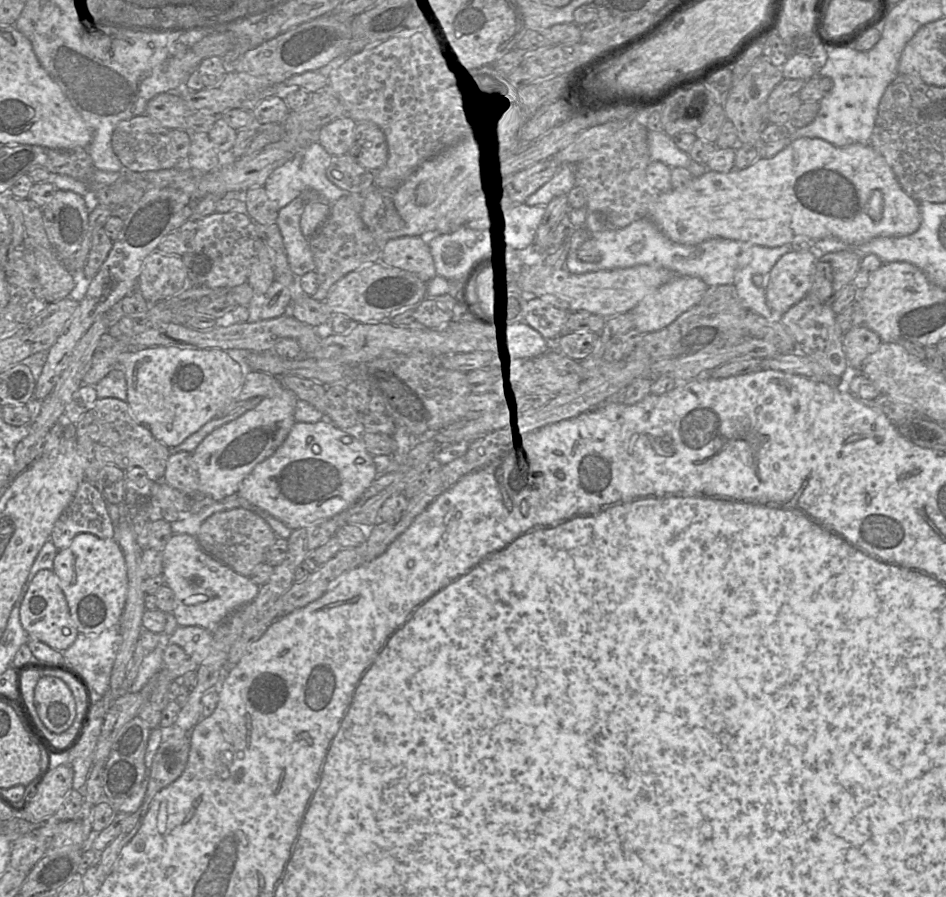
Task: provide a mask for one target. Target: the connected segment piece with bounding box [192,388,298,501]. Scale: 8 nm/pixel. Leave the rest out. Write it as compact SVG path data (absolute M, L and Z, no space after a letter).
M288 389L263 400L239 418L220 426L207 435L192 456L199 476L201 497L221 501L237 494L241 482L254 467L269 458L286 440L295 424L295 406L298 398Z

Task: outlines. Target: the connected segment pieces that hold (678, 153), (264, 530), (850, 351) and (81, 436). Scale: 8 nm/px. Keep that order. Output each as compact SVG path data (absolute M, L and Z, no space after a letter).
M648 131L647 143L651 160L660 161L670 168L687 168L691 161L688 153L678 149L672 137L664 132Z
M238 508L211 515L202 523L195 538L203 551L212 558L236 573L249 577L257 565L264 563L266 550L278 537L261 516Z
M854 327L843 335L843 348L848 365L858 370L864 360L878 350L882 340L866 327Z
M98 398L76 425L76 442L80 454L85 458L85 480L99 484L99 471L106 465L115 465L127 471L133 467L145 470L151 482L162 482L168 458L169 447L159 442L130 412L126 401L116 398Z

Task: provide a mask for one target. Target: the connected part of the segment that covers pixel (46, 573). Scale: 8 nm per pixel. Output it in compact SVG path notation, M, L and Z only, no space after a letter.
M40 570L30 582L20 602L19 619L29 638L35 638L57 651L68 649L79 635L72 621L59 578L52 570Z

